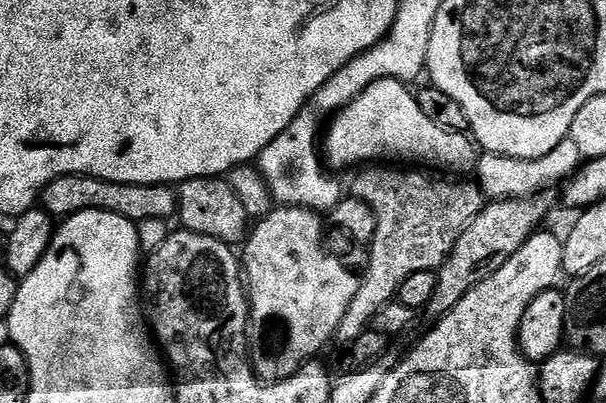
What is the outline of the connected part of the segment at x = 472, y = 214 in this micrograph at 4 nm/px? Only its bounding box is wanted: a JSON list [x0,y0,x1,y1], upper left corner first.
[337,166,485,342]

